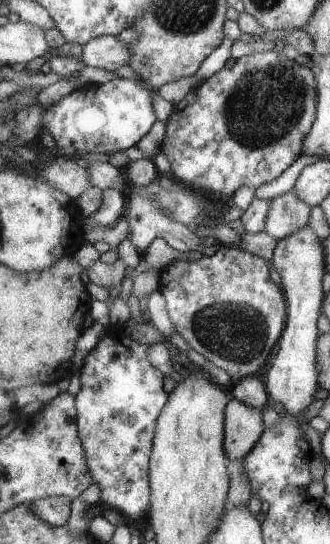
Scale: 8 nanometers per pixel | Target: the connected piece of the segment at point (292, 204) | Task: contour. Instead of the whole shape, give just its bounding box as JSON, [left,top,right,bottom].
[266,190,312,241]

